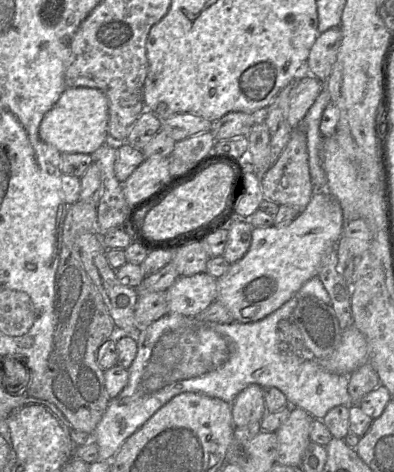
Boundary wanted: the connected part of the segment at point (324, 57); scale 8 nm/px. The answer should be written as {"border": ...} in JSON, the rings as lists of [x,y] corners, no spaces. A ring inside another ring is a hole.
{"border":[[[332,27],[320,33],[310,49],[305,64],[306,72],[326,82],[336,61],[341,40],[339,27]]]}

